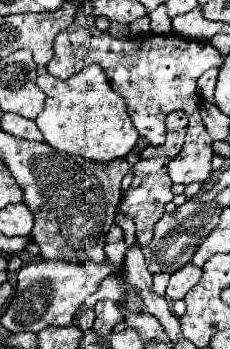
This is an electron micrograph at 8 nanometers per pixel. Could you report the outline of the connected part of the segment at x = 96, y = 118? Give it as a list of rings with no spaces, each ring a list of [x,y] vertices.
[[[91,64],[69,80],[43,74],[37,76],[37,86],[47,98],[45,110],[35,122],[45,136],[45,142],[55,150],[83,156],[93,162],[111,162],[115,158],[125,158],[135,148],[139,134],[127,114],[127,102],[123,102],[123,96],[115,94],[101,66]]]

